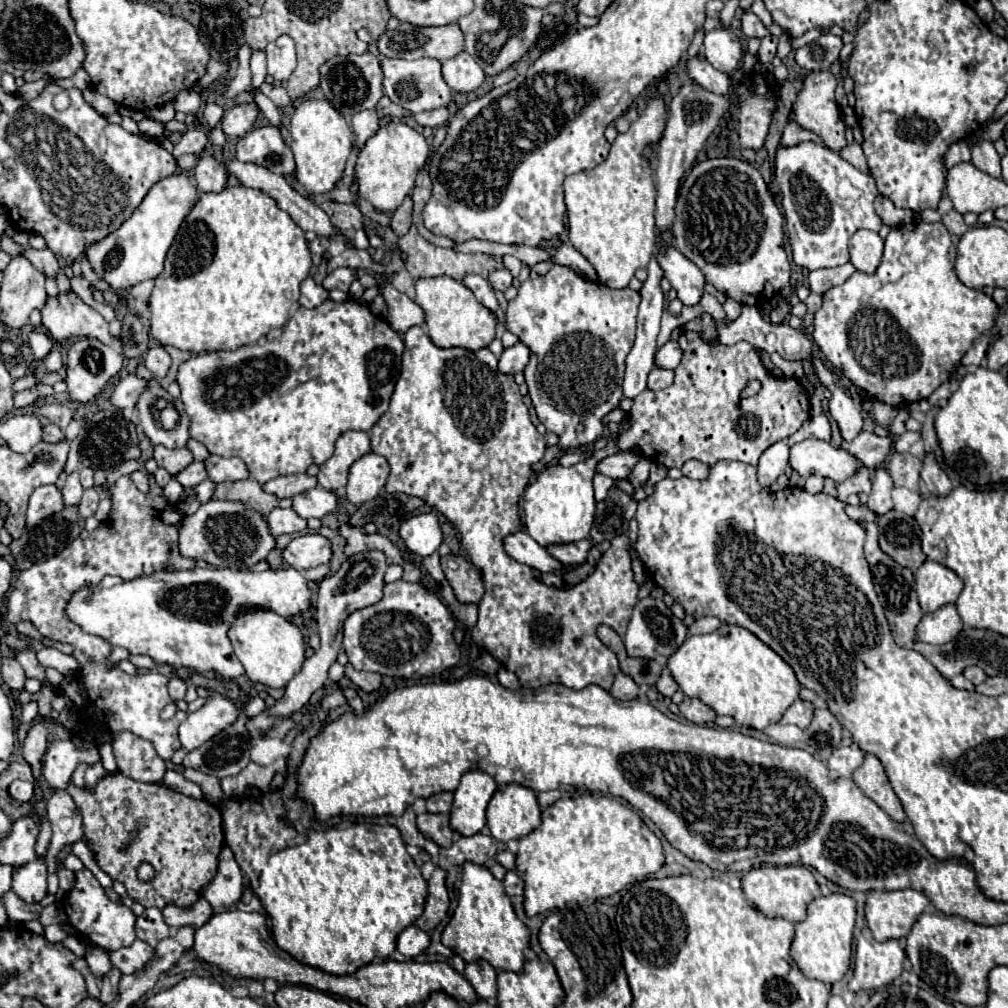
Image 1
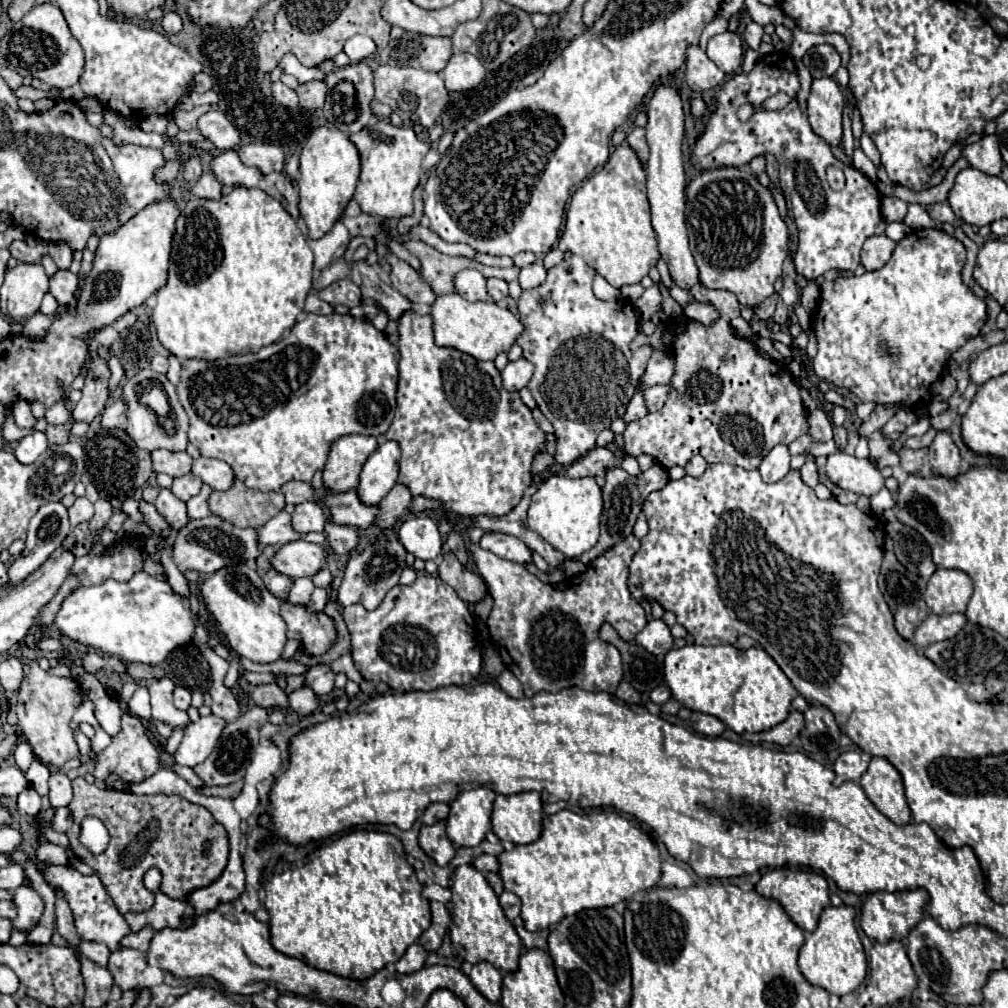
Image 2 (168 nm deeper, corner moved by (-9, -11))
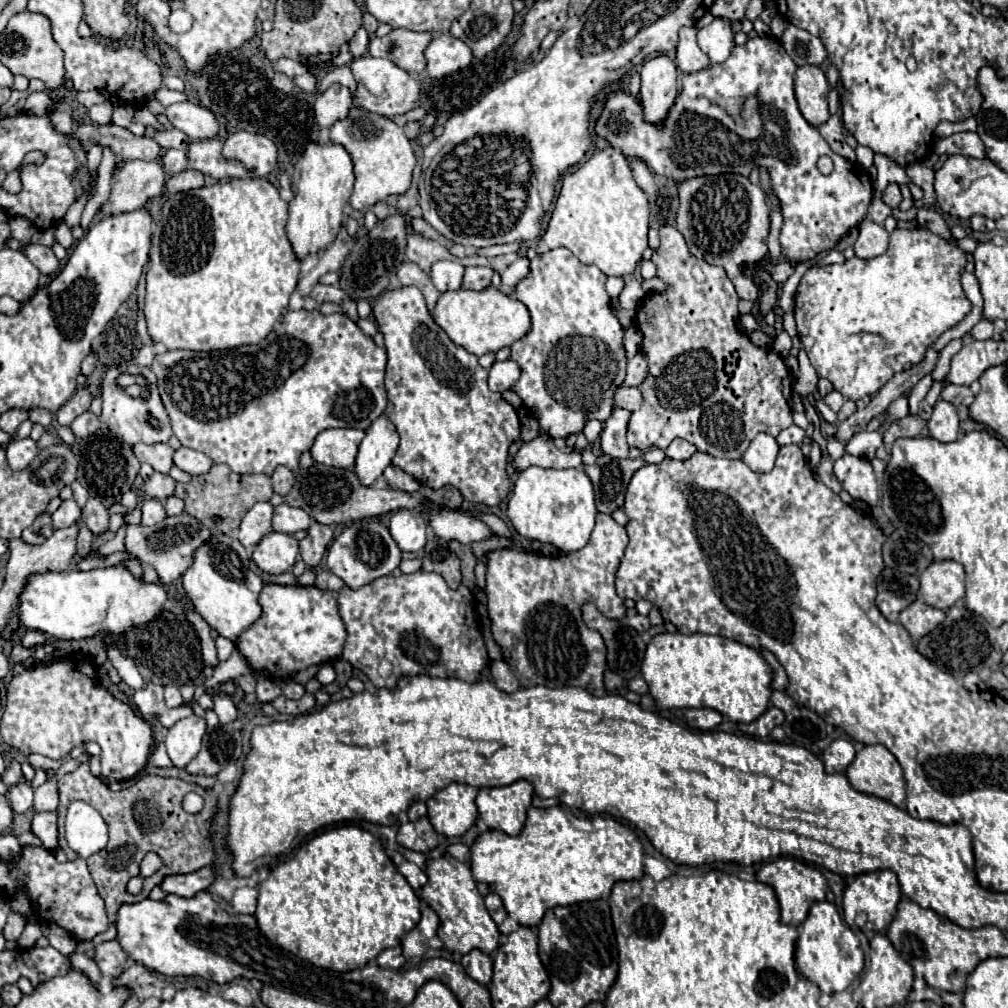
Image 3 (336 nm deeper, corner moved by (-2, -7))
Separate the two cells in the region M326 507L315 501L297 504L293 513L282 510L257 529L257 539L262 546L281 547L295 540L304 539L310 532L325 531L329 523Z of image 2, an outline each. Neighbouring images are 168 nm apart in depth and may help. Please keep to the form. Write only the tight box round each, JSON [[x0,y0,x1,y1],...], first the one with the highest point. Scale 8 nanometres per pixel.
[[291,501,330,535],[257,509,304,548]]

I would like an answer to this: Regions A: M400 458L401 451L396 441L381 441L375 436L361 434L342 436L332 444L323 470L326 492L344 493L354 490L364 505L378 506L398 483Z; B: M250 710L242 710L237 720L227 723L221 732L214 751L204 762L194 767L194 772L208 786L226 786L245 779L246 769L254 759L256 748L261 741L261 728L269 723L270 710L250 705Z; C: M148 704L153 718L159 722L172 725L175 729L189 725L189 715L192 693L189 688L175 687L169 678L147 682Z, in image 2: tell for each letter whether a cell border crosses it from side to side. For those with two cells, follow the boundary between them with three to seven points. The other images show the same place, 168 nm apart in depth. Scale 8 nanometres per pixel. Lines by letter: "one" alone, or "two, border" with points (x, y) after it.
A: two, border (381, 441), (367, 457), (359, 471), (357, 490)
B: one
C: two, border (175, 687), (172, 693), (173, 703), (179, 709), (185, 711)

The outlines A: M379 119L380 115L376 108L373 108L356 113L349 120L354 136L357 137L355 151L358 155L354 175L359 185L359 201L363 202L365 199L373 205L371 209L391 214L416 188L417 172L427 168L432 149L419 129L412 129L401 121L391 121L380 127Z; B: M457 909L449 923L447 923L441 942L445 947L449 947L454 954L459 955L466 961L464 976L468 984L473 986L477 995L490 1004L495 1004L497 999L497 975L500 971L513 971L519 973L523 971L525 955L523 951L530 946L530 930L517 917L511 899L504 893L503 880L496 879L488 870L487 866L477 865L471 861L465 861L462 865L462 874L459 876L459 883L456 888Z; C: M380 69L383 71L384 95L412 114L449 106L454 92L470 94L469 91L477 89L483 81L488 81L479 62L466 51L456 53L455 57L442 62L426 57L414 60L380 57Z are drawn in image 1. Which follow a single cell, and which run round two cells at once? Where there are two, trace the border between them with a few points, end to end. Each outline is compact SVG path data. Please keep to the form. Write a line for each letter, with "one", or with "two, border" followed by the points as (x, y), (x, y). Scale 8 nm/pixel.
A: two, border (379, 126), (362, 144), (358, 152)
B: two, border (466, 963), (482, 958), (497, 972)
C: two, border (441, 62), (442, 79), (453, 92)

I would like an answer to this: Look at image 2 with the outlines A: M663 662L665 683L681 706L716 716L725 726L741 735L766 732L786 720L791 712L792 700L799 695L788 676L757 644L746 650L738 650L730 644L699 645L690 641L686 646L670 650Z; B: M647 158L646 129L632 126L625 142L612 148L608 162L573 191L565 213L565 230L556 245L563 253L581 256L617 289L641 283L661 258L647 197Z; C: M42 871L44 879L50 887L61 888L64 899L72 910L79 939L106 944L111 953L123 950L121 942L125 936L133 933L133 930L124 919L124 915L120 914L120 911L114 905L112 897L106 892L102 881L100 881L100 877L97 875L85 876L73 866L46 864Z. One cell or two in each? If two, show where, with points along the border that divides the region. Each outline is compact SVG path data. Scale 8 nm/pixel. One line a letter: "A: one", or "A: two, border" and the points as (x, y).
A: one
B: two, border (625, 140), (636, 152), (644, 163)
C: one

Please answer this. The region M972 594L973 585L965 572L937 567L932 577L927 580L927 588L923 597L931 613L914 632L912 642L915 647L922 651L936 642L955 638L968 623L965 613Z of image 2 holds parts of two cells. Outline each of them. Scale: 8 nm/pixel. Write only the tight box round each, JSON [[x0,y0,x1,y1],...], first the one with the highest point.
[[923,567,973,616],[912,613,967,651]]

